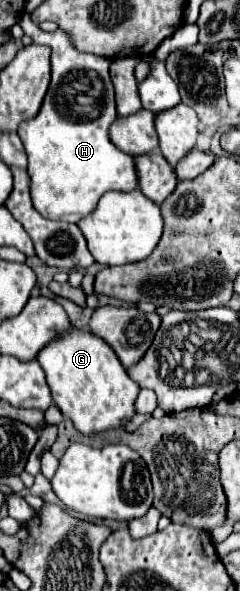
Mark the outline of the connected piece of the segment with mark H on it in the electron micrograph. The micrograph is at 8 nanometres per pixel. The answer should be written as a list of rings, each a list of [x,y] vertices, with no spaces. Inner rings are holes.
[[[19,24],[35,44],[51,48],[51,84],[39,114],[19,124],[19,138],[27,152],[31,202],[49,220],[79,222],[109,190],[135,190],[133,158],[109,140],[109,126],[117,118],[115,92],[109,78],[111,60],[73,48],[63,30],[43,32],[37,24]]]

